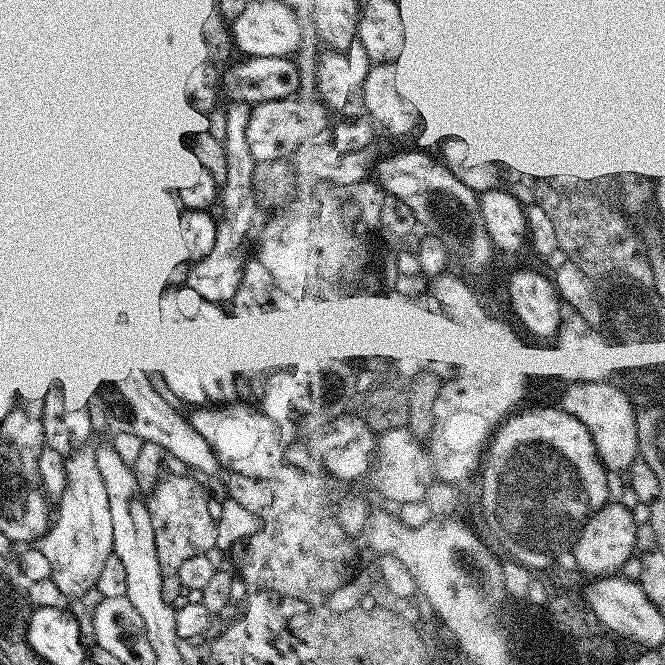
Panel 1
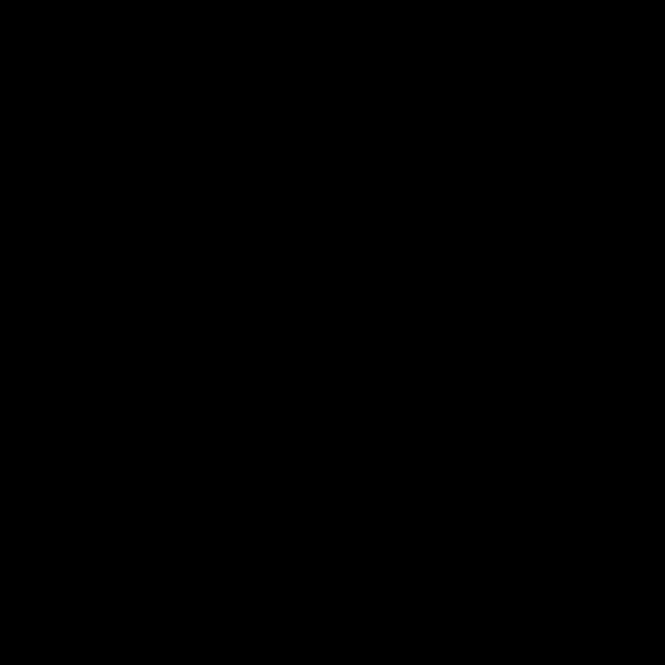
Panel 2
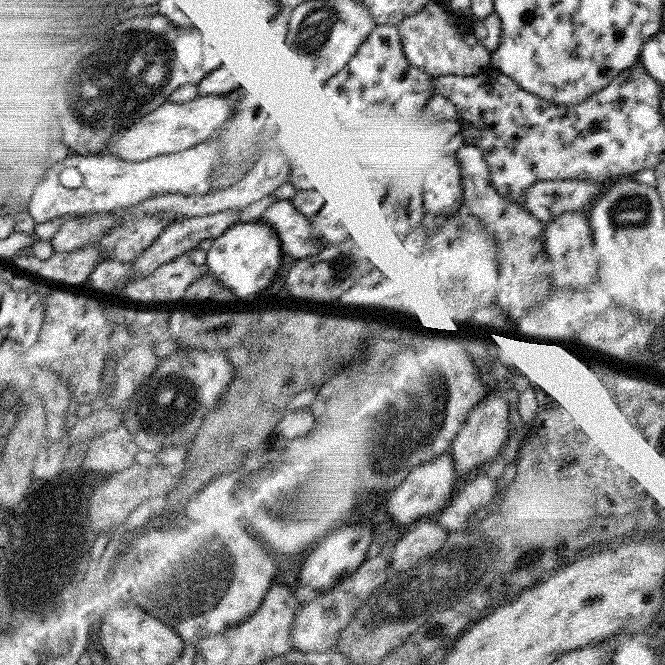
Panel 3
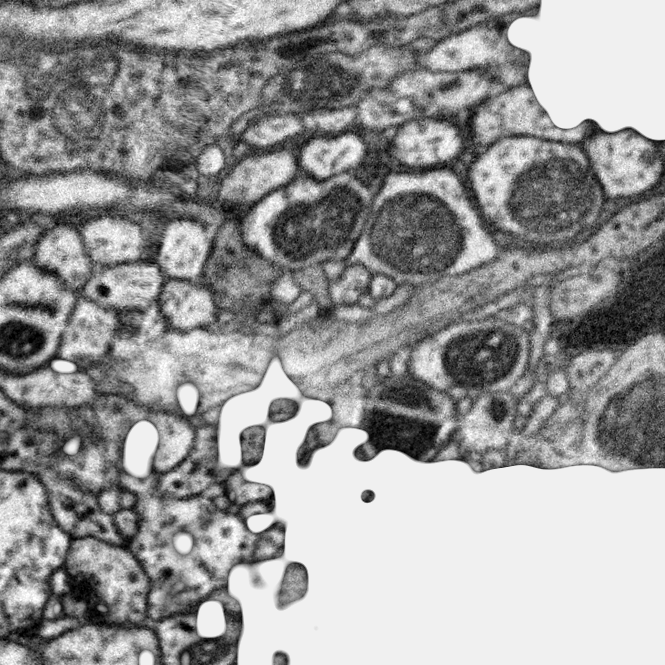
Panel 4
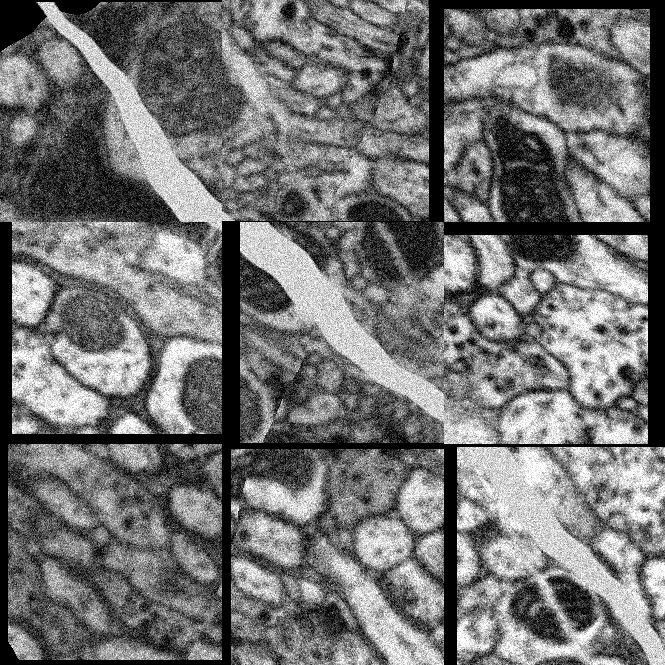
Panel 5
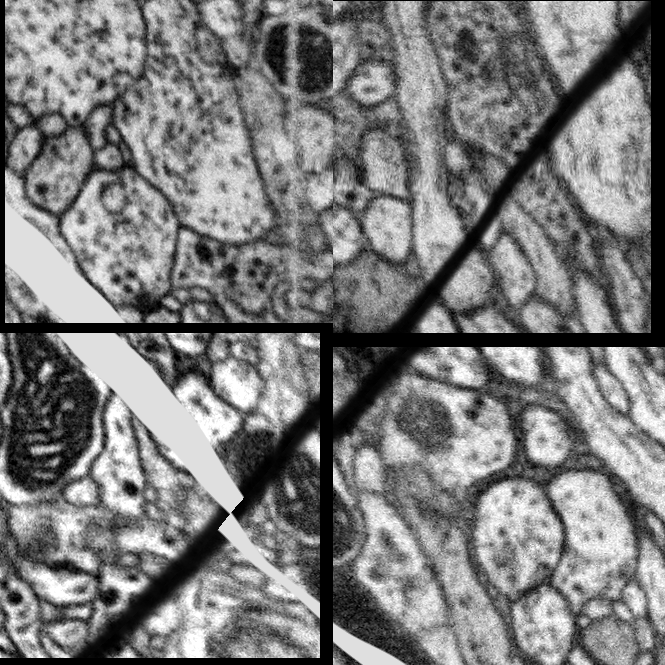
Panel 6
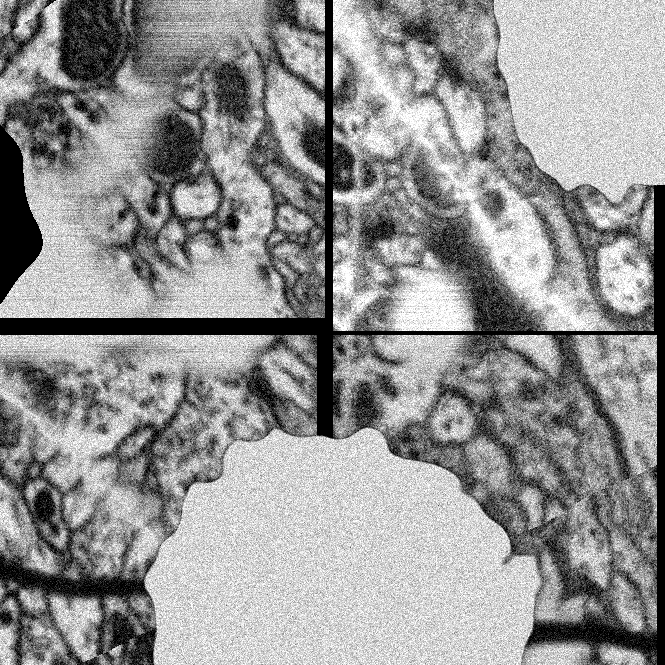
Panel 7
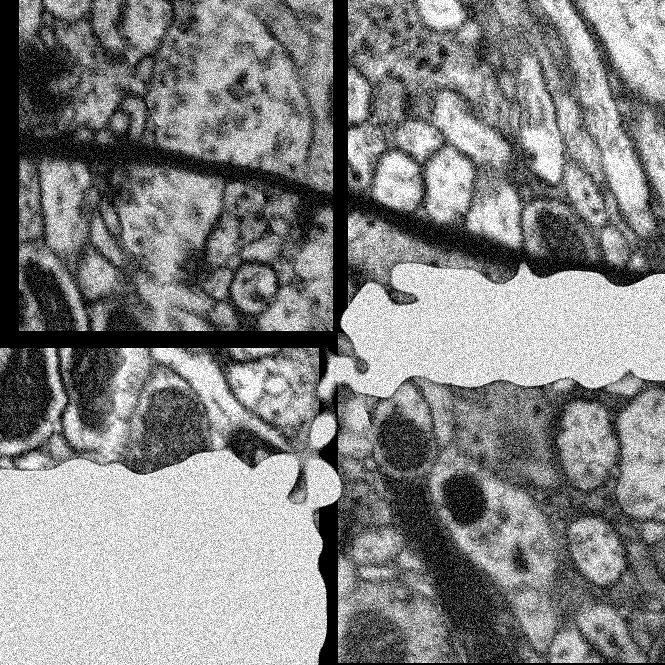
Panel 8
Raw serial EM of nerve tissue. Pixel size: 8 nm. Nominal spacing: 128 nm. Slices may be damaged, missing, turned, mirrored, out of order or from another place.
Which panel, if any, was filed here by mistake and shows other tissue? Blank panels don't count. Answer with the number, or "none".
none

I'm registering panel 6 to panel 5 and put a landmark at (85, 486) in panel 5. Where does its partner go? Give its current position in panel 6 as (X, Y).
(602, 421)

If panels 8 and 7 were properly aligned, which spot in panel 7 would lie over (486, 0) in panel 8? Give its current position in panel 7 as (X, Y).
(509, 405)

